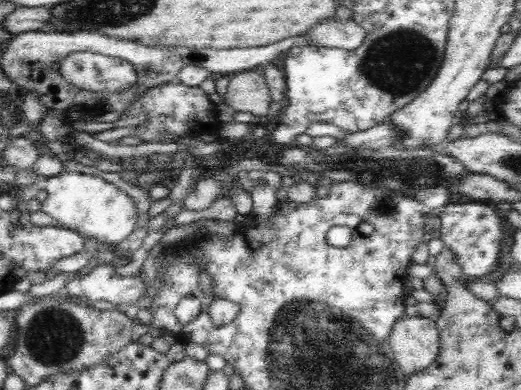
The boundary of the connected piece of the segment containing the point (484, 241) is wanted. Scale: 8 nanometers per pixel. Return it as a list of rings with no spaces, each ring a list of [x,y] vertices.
[[[478,201],[467,204],[448,203],[440,217],[442,218],[440,239],[461,265],[462,274],[476,278],[498,270],[498,246],[502,244],[504,228],[502,228],[500,216],[492,208],[482,206],[482,202]]]

